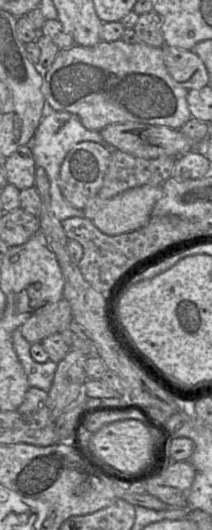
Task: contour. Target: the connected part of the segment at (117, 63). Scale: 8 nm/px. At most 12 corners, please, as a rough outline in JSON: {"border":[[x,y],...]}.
{"border":[[120,39],[60,50],[41,91],[100,132],[179,130],[188,90],[162,48]]}

